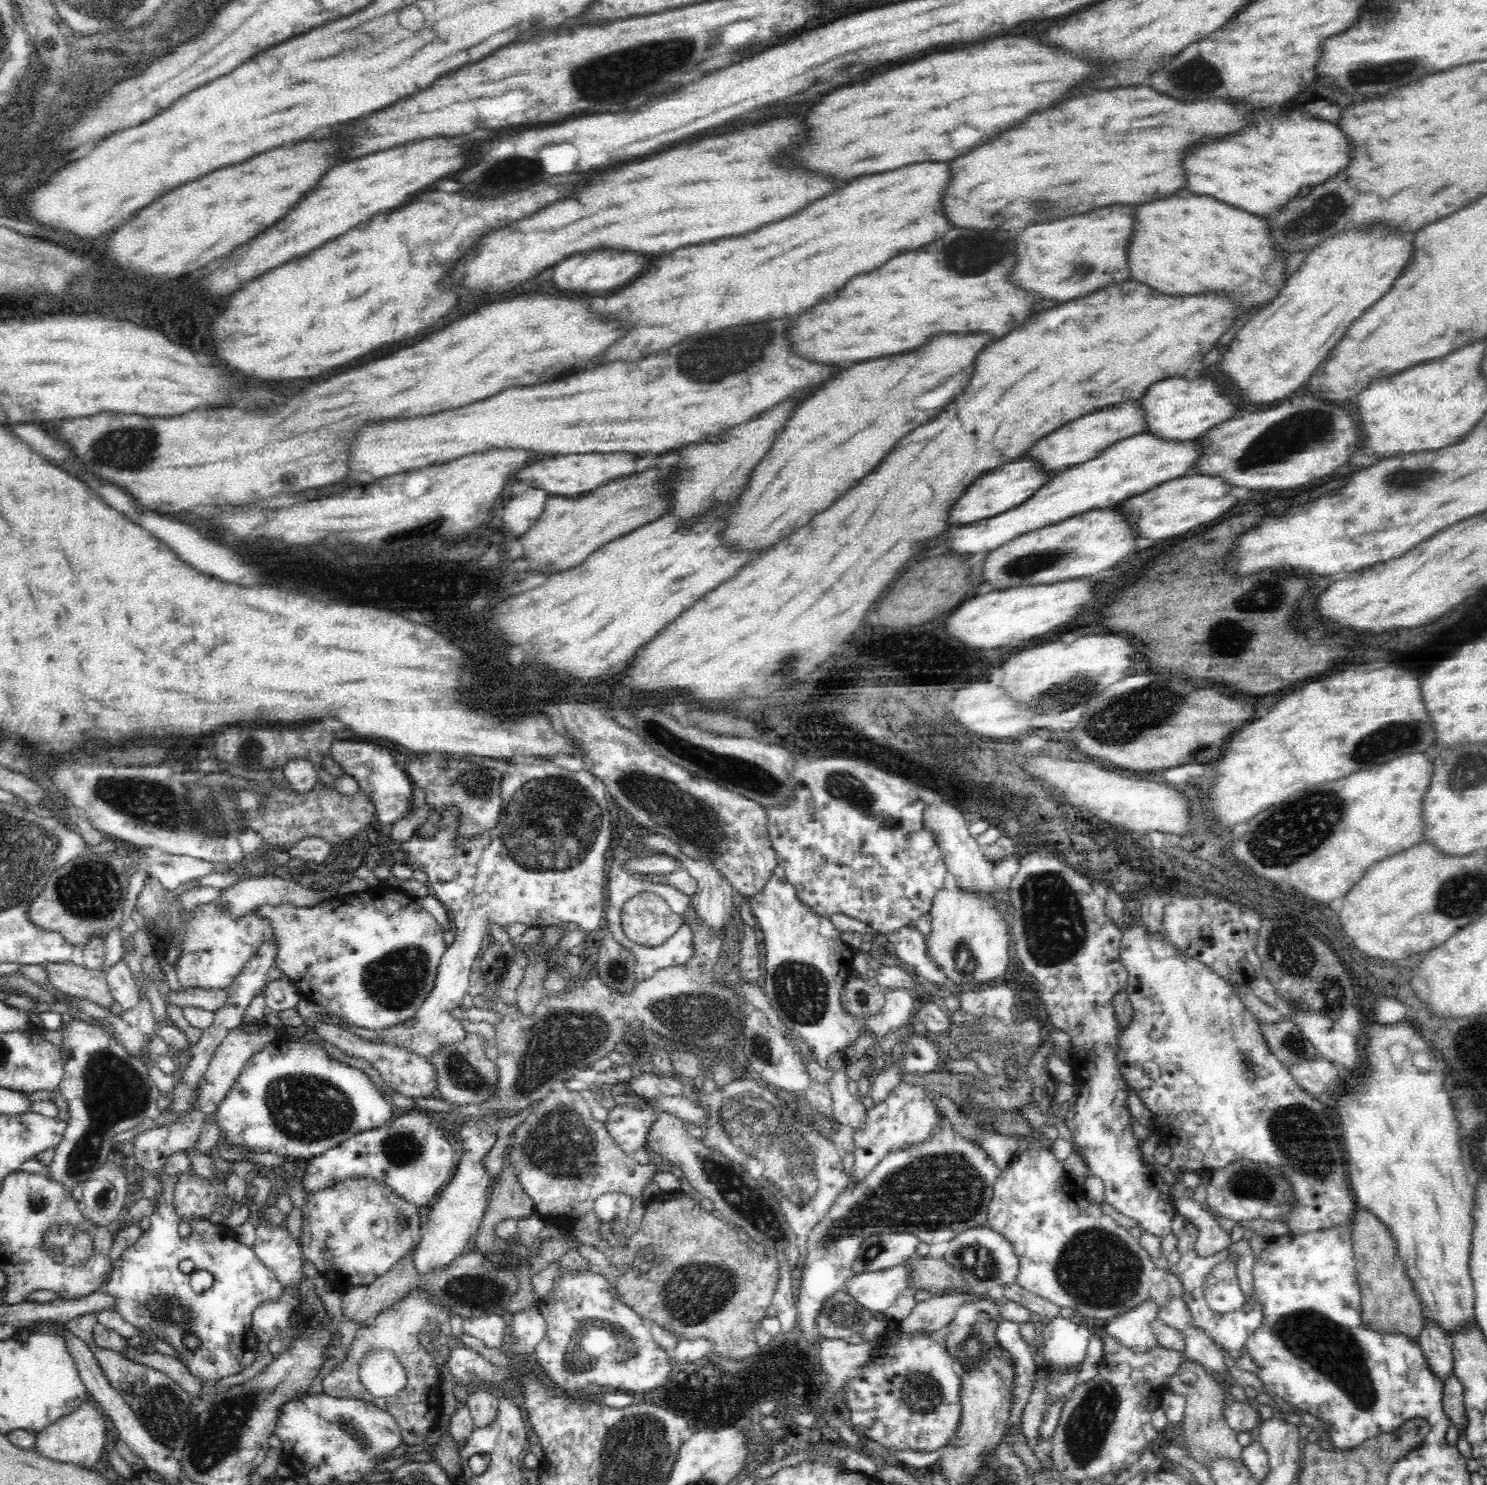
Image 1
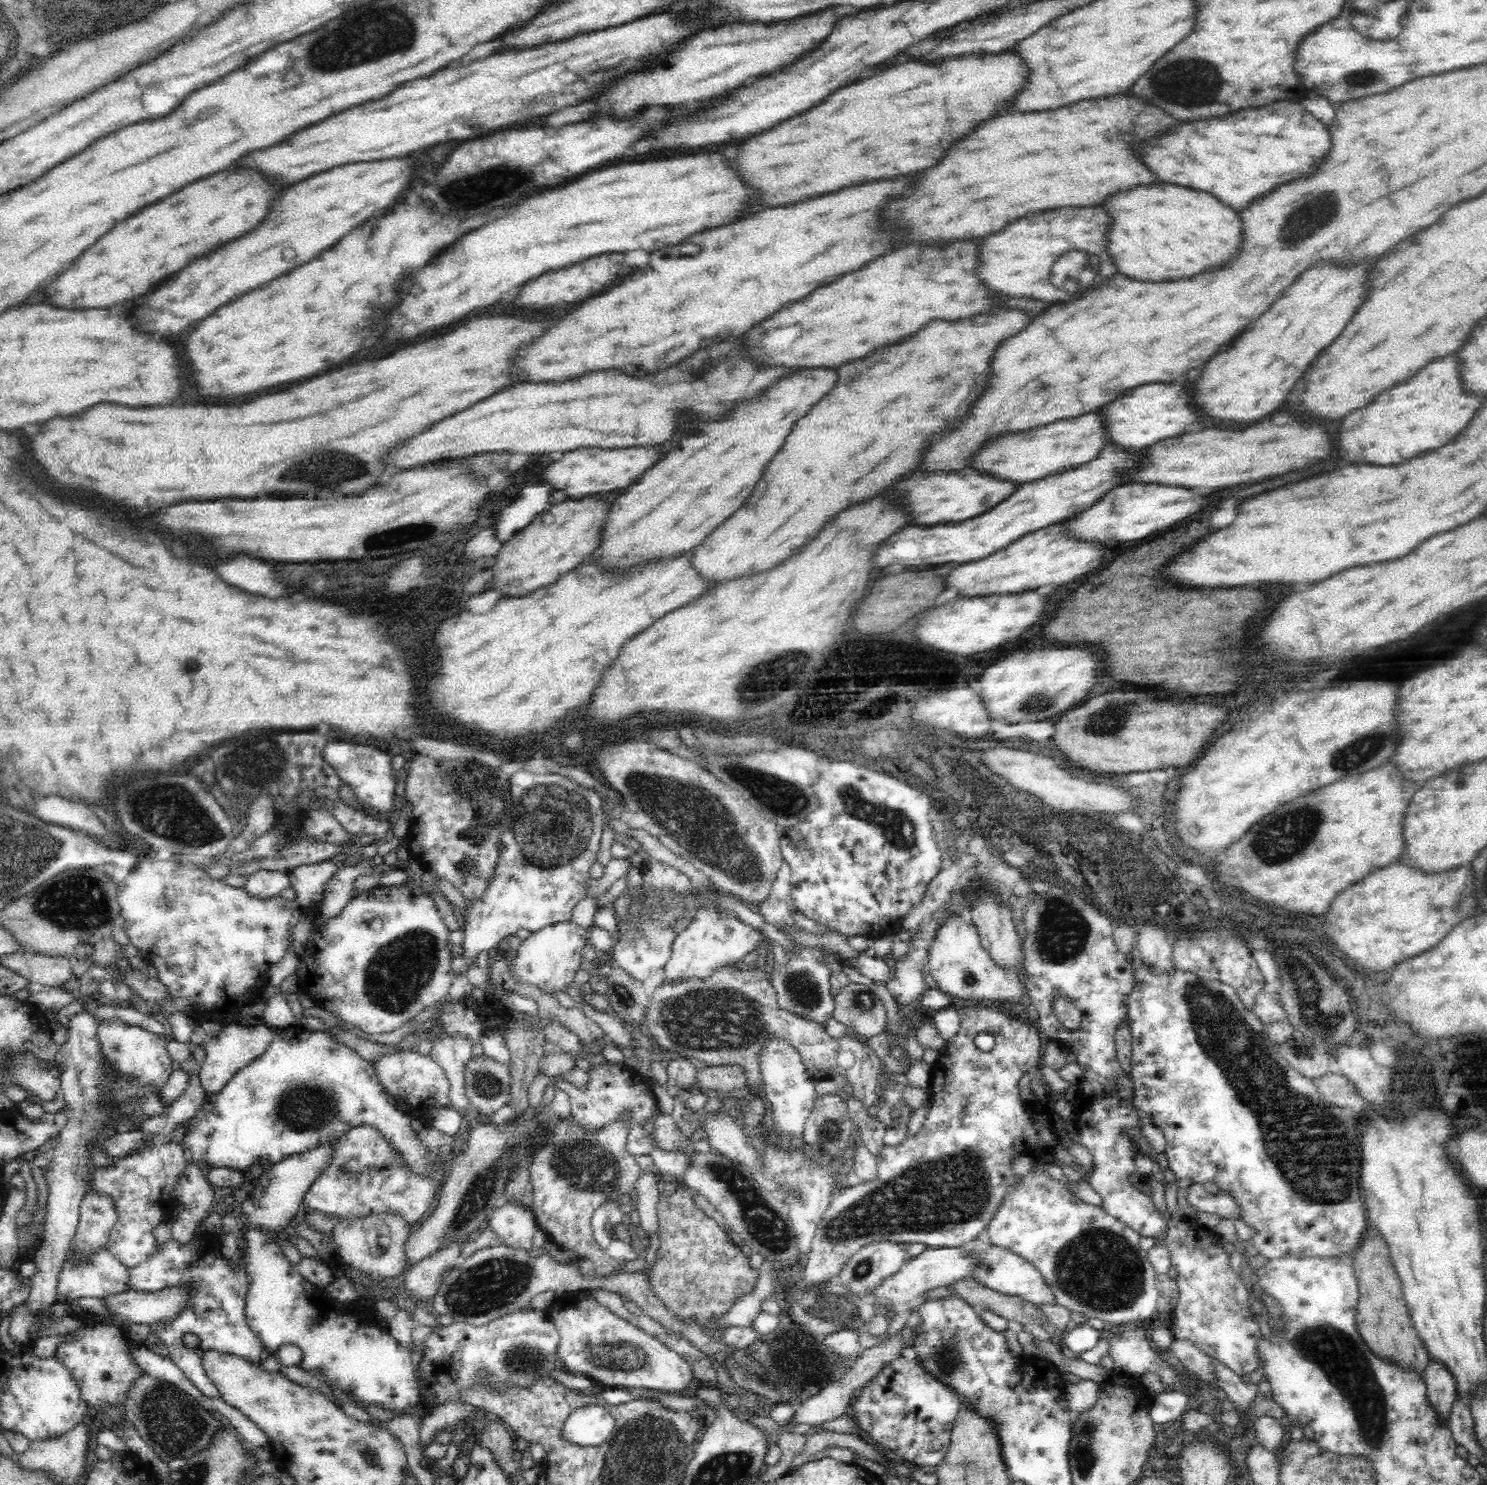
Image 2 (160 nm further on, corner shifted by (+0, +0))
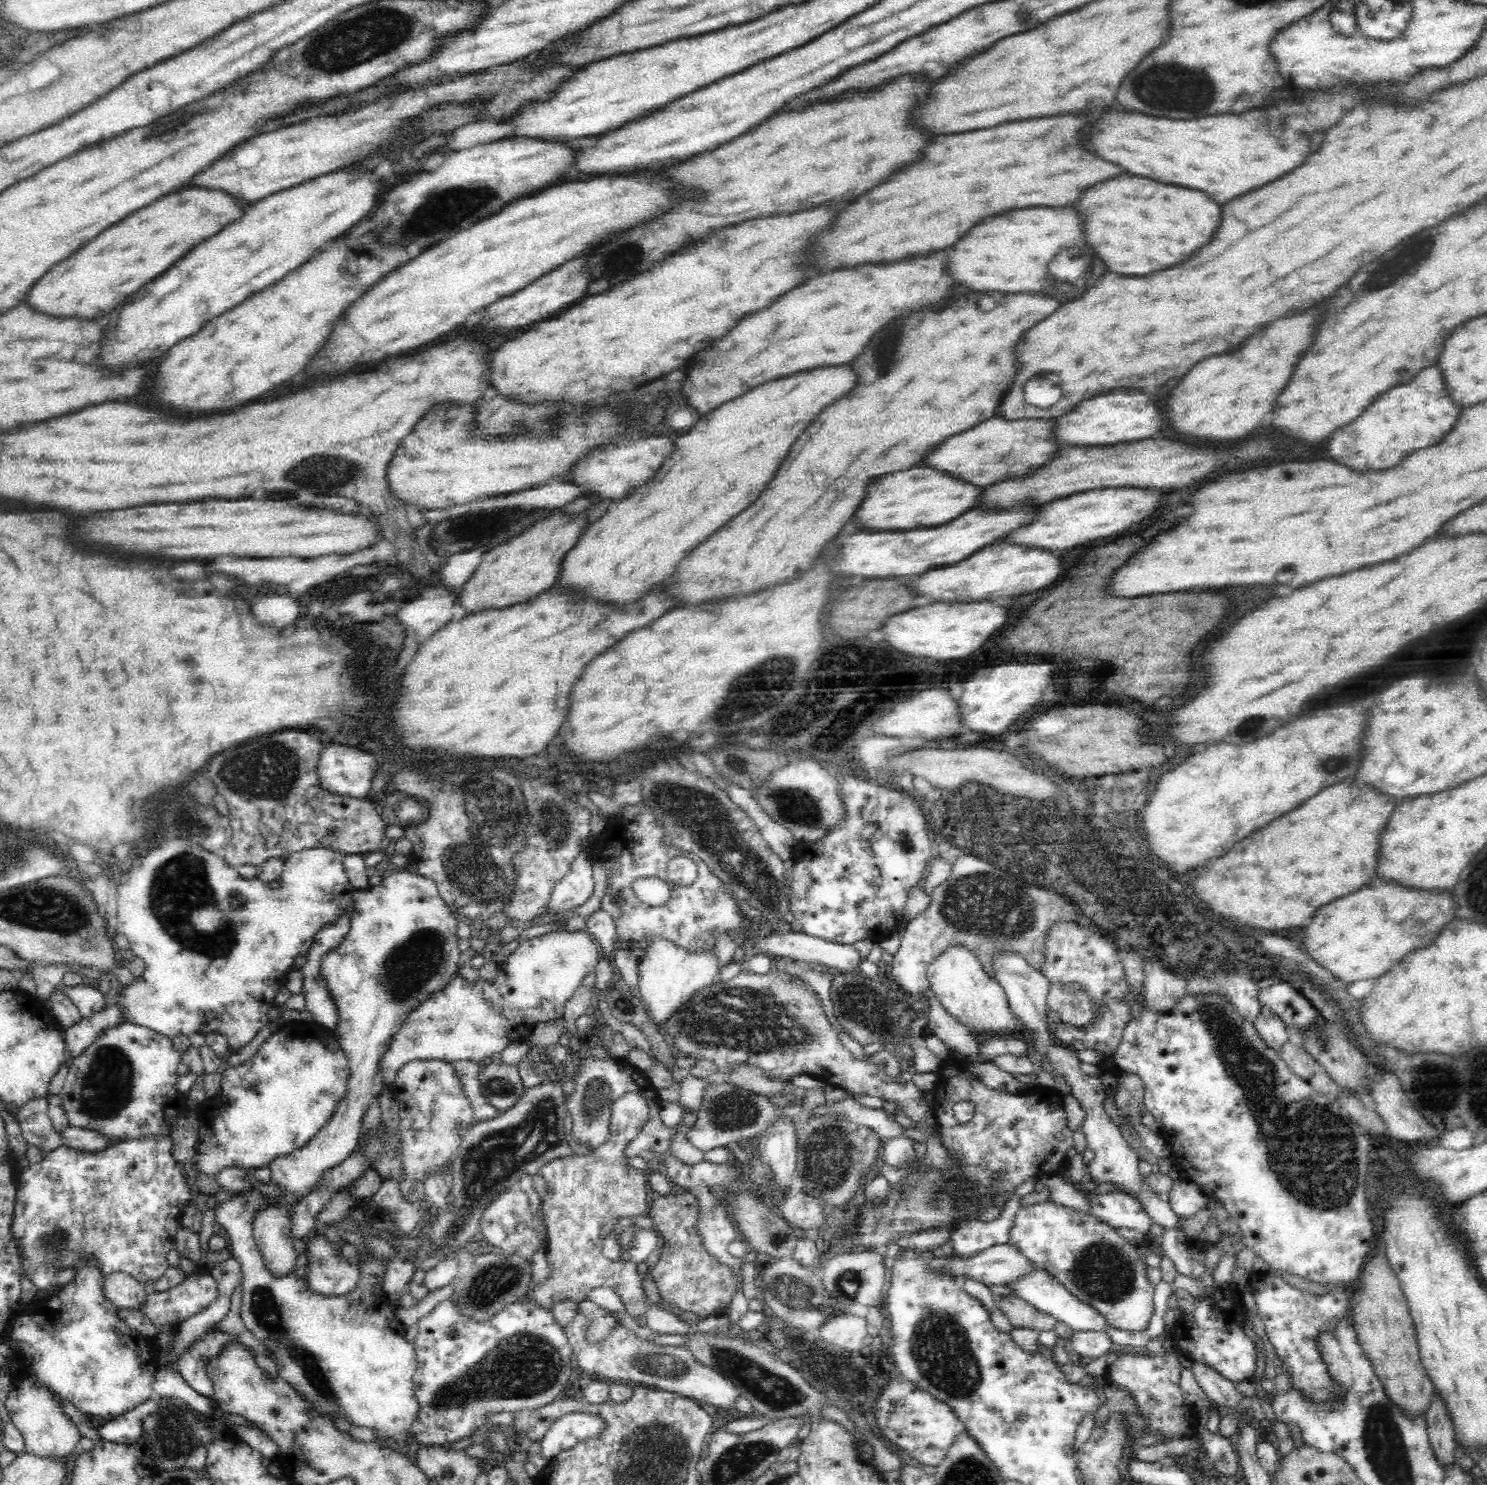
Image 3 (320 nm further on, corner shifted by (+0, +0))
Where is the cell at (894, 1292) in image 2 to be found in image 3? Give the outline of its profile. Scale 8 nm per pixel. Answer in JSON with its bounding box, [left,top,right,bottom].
[943,1243,1039,1286]

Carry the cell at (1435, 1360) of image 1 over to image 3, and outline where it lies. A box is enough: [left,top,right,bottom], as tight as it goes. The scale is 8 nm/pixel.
[1425,1394,1456,1465]

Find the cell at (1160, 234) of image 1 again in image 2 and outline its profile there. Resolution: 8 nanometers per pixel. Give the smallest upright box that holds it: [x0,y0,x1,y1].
[1102,184,1242,282]

